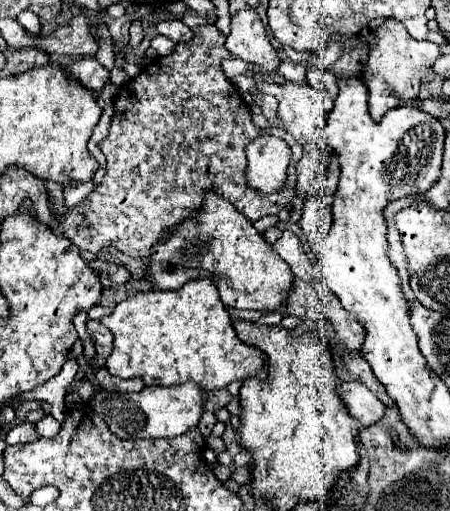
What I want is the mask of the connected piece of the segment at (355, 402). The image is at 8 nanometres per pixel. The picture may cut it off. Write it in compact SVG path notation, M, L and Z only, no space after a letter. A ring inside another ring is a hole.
M340 381L336 385L336 393L344 401L348 413L364 427L382 419L382 415L386 411L386 407L362 383L354 383L354 381L342 383Z

